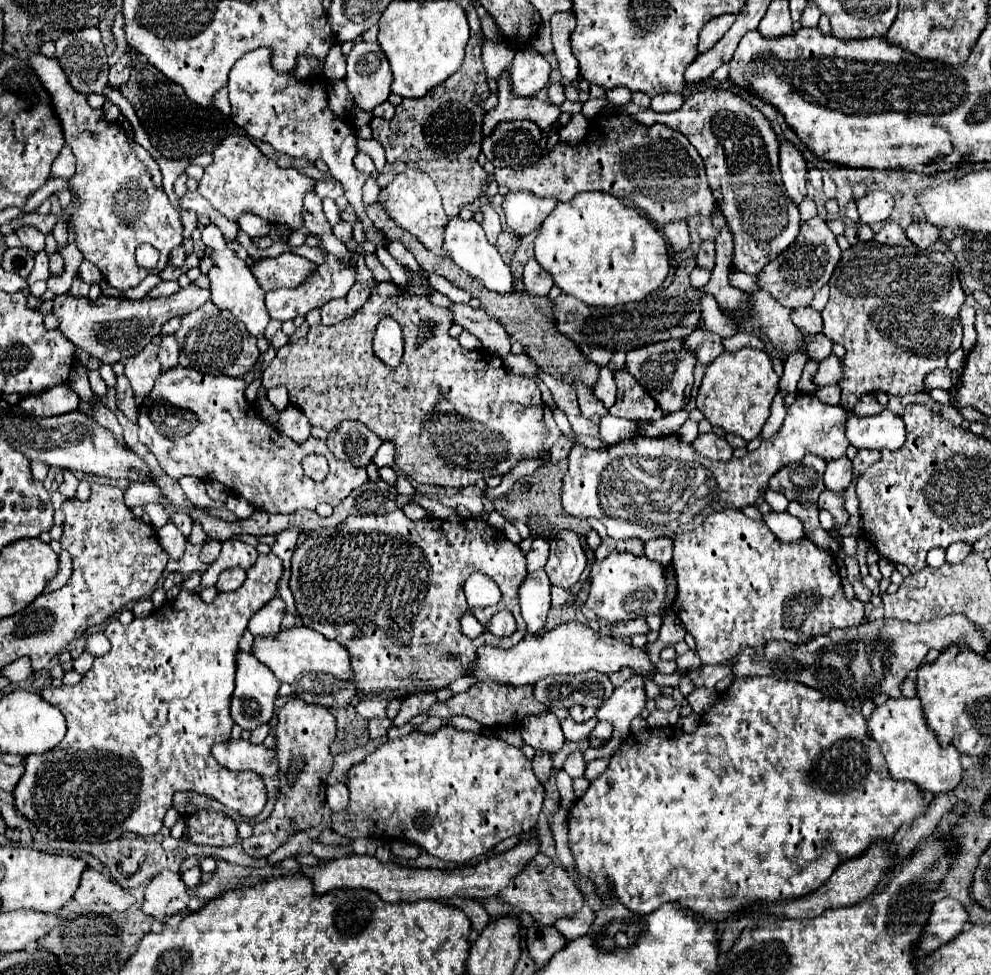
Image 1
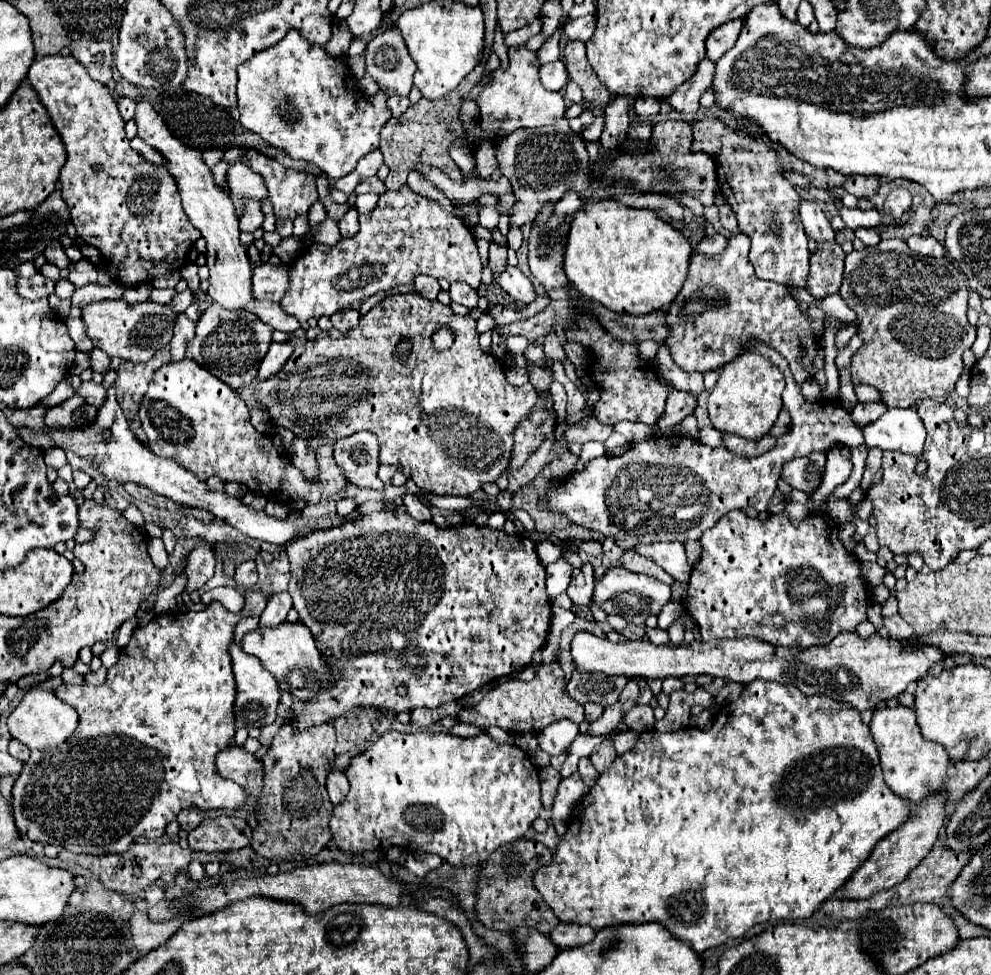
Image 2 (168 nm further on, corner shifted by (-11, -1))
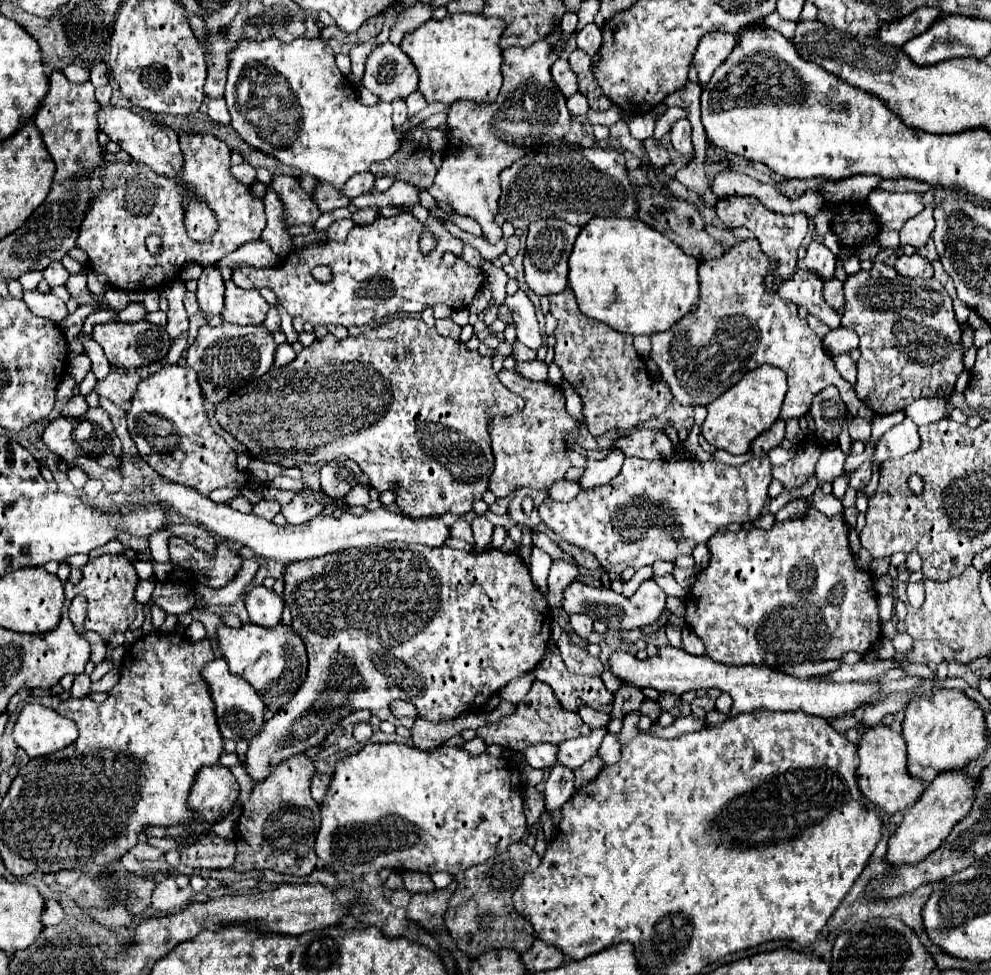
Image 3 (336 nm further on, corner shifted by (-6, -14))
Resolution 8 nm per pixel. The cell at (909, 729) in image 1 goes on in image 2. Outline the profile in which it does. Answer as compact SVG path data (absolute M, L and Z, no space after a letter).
M898 705L898 707L876 709L870 721L870 733L880 753L884 779L896 795L910 801L922 801L944 787L952 761L938 743L936 745L928 743L920 735L920 727L916 723L916 711L912 711L912 707Z

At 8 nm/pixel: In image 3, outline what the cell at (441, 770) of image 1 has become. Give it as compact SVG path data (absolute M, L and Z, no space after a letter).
M397 742L367 744L361 752L351 754L335 764L331 786L321 802L321 828L319 828L317 840L315 840L315 854L325 864L327 870L347 872L357 878L361 878L363 874L369 874L369 872L377 874L381 868L413 870L413 872L425 872L425 874L449 872L449 874L457 876L459 872L463 872L475 864L483 864L491 856L503 852L509 844L523 840L523 836L527 834L527 826L525 826L521 790L523 790L523 784L519 778L519 770L509 766L503 758L493 758L487 752L479 754L479 756L471 756L467 750L459 750L459 748L451 748L451 746L439 746L435 750L419 750L415 746L405 746L405 744L397 744Z

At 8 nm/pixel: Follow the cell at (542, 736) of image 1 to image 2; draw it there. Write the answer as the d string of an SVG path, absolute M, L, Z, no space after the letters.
M560 719L556 723L550 723L538 733L538 745L542 751L550 755L560 755L572 745L576 735L578 735L578 725L568 719Z

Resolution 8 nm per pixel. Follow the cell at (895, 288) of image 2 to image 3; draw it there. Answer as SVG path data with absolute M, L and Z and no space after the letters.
M873 262L869 272L857 272L845 280L845 312L843 326L855 330L859 336L861 358L857 362L857 396L875 414L891 414L905 410L911 402L925 396L949 396L963 372L963 344L961 326L955 320L951 298L947 290L935 280L907 280L895 272L893 266Z

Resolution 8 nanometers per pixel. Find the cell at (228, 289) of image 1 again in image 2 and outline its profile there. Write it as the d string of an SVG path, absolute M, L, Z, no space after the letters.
M138 103L134 119L138 123L138 135L148 145L158 149L168 161L168 171L170 175L174 175L180 195L182 195L184 213L188 215L192 225L202 233L202 237L208 243L208 251L206 251L206 259L208 259L206 265L210 269L208 295L224 309L244 309L248 303L256 301L256 297L252 295L252 287L250 287L254 265L248 257L246 247L238 239L240 237L238 217L234 213L234 205L230 197L224 195L218 185L214 185L212 171L202 163L202 153L174 139L170 129L162 123L162 119L158 117L158 113L152 109L150 103Z

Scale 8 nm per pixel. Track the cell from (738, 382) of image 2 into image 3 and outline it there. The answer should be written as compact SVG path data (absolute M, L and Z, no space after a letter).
M759 366L753 372L747 372L735 388L729 388L723 396L715 400L715 404L707 406L707 418L701 424L701 436L715 448L725 450L729 454L745 454L749 452L753 440L771 428L771 424L779 418L783 398L787 392L787 376L781 368L775 366Z

